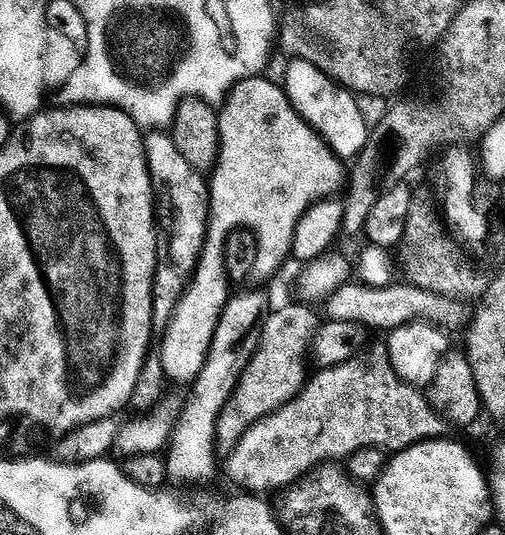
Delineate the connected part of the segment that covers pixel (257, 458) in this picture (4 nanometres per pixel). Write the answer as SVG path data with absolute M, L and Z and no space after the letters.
M362 351L354 360L343 362L334 368L326 368L316 373L318 376L308 381L287 406L272 412L267 418L255 422L239 442L234 452L228 453L223 468L238 484L238 489L249 494L266 494L288 490L310 474L316 473L320 464L328 460L348 461L356 452L365 448L378 448L389 454L405 451L413 444L422 444L424 440L436 440L446 435L447 421L436 408L430 397L420 387L408 384L393 369L392 361L386 363L385 356L371 356Z

